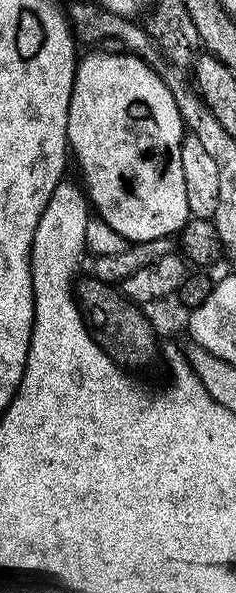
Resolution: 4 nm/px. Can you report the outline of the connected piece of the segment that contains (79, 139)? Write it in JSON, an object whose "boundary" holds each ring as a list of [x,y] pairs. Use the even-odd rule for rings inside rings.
{"boundary":[[[119,52],[120,54],[88,54],[79,59],[76,64],[76,75],[72,85],[72,99],[68,109],[68,145],[74,155],[74,162],[80,165],[80,174],[84,177],[83,189],[90,203],[91,209],[95,211],[98,218],[104,221],[127,239],[129,243],[135,244],[153,241],[156,238],[167,238],[181,231],[189,222],[188,205],[186,204],[186,176],[182,176],[182,144],[186,137],[186,127],[182,116],[178,112],[178,104],[174,104],[174,96],[168,85],[164,83],[163,77],[153,70],[148,63],[135,54]]]}

